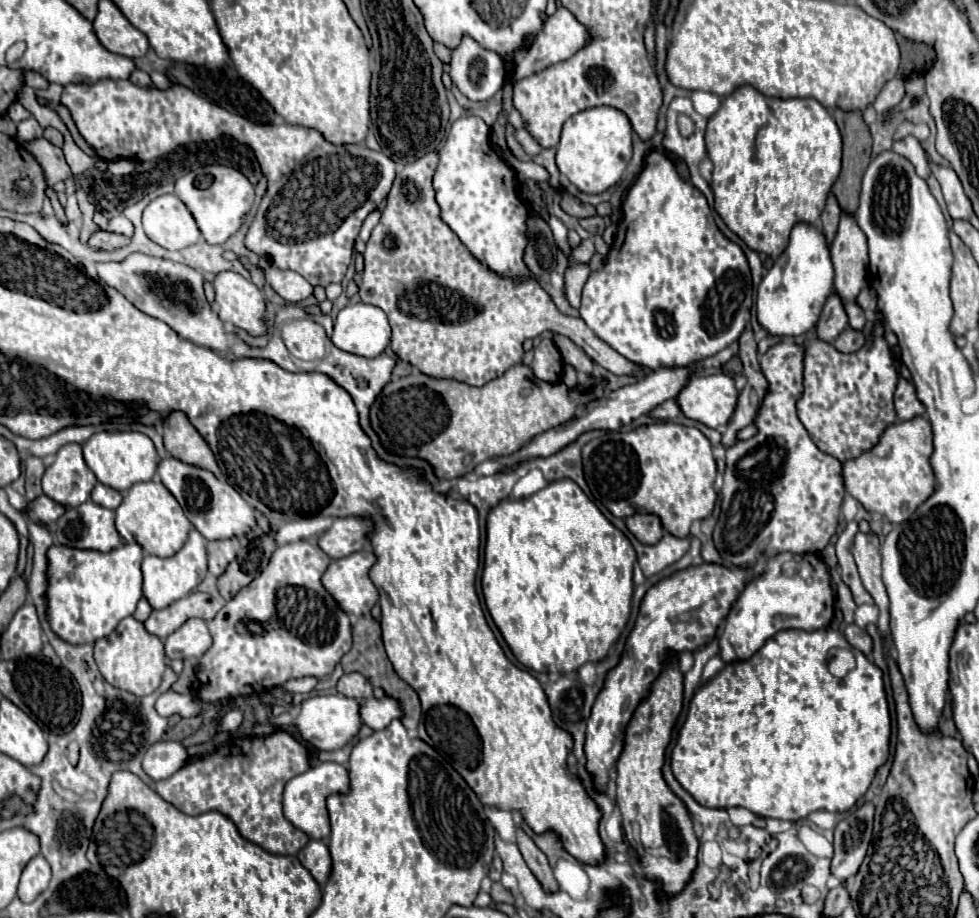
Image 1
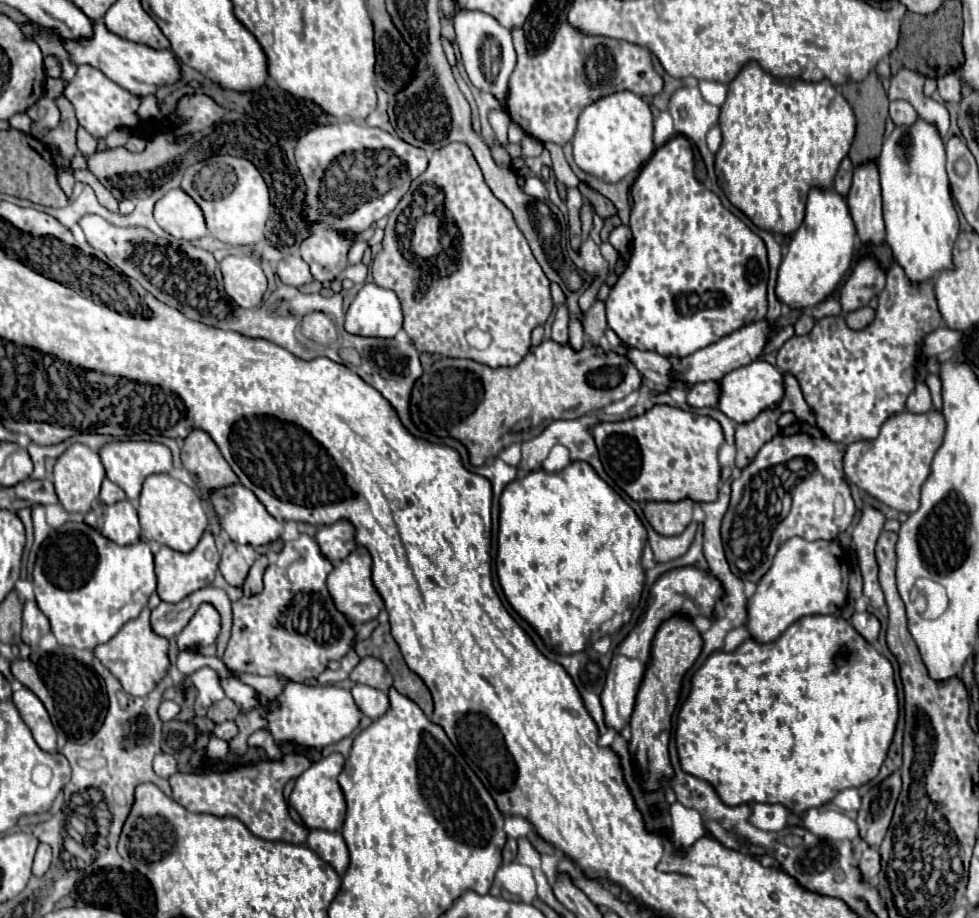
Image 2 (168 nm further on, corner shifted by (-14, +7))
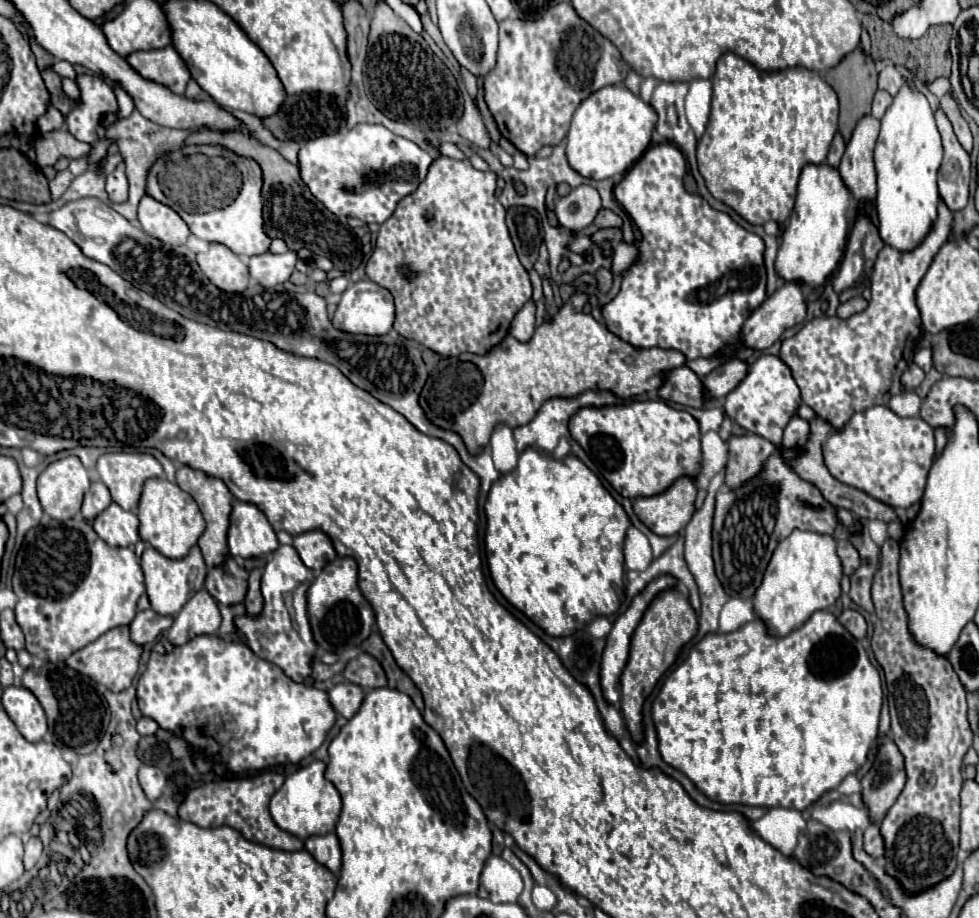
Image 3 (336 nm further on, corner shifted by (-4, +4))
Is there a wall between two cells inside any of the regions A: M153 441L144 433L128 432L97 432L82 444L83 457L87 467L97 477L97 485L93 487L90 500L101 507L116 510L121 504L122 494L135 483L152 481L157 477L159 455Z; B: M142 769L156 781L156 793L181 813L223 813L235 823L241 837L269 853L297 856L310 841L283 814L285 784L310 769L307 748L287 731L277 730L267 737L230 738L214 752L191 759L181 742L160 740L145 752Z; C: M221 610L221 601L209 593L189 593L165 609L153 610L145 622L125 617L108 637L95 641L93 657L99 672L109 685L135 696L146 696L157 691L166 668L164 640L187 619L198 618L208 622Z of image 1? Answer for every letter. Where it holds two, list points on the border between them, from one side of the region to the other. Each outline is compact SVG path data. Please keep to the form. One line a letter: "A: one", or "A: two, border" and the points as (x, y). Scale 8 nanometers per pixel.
A: two, border (97, 482), (101, 482), (122, 493)
B: two, border (189, 758), (169, 776), (160, 778), (156, 782)
C: two, border (143, 622), (142, 625), (148, 632), (163, 640)

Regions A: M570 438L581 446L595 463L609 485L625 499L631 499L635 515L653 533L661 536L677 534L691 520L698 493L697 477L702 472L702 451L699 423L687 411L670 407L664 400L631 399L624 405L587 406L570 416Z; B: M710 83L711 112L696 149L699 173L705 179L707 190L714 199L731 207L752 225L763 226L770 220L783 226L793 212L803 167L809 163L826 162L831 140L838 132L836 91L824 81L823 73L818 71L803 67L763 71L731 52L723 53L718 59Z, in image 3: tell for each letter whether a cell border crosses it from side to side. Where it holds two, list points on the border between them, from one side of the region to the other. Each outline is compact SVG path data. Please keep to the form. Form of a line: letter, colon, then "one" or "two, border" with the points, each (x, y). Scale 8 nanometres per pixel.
A: two, border (696, 477), (690, 474), (681, 475), (661, 492), (648, 496), (637, 496), (631, 499)
B: one

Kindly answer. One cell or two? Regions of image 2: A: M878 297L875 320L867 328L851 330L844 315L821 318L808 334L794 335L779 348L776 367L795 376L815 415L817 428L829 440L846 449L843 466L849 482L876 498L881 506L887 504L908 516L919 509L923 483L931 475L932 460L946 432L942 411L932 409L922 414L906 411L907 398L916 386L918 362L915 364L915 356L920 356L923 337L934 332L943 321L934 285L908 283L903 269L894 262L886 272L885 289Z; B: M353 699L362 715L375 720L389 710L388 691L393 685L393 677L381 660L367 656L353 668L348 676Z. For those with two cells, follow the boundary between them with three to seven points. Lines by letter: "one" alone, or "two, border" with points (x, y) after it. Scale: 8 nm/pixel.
A: two, border (905, 411), (891, 415), (872, 439), (860, 439), (849, 443), (845, 448)
B: two, border (351, 684), (354, 682), (363, 683), (387, 693)

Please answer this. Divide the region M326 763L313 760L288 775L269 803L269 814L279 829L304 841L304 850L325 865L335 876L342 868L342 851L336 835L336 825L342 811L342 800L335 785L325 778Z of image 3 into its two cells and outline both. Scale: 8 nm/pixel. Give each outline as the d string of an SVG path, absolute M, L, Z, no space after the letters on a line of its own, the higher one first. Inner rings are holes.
M313 760L298 771L288 775L269 803L269 814L279 829L304 841L315 835L336 832L336 825L342 811L342 800L335 785L325 778L326 763Z
M336 832L327 835L315 835L305 840L304 850L308 851L317 862L325 865L335 876L342 868L342 851Z

